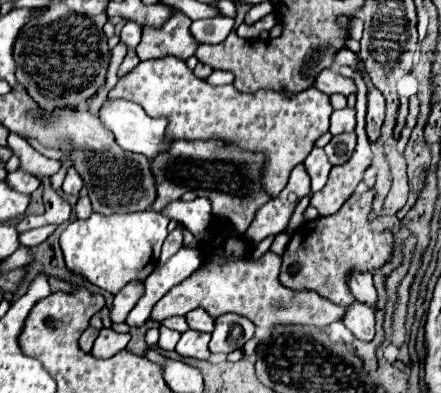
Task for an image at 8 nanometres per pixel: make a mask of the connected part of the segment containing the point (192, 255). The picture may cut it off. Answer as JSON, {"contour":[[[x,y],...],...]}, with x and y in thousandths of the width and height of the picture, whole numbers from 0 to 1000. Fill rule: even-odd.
{"contour":[[[408,631],[381,667],[349,682],[349,692],[327,718],[327,748],[313,774],[295,789],[286,824],[290,830],[322,830],[336,809],[354,768],[385,743],[385,733],[417,718],[435,702],[463,667],[458,631]]]}

